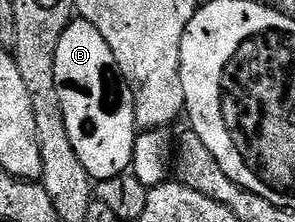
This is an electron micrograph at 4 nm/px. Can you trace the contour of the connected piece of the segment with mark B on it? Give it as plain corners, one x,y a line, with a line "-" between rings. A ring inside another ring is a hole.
72,18
65,33
61,33
61,41
57,41
57,101
65,117
65,129
69,129
69,141
73,141
81,165
95,181
124,174
135,152
135,102
115,70
113,49
109,49
105,37
89,21

